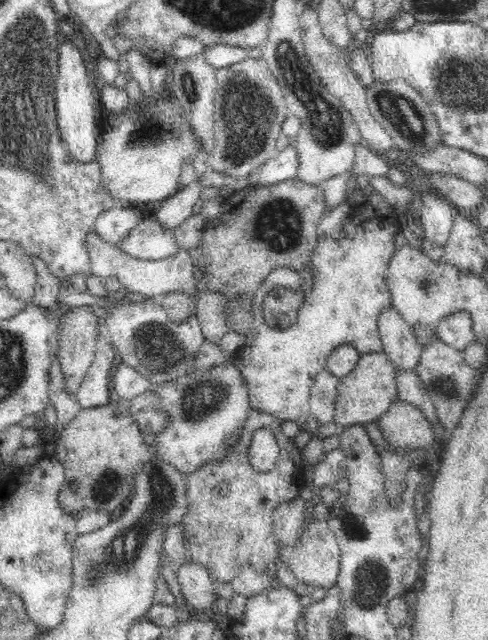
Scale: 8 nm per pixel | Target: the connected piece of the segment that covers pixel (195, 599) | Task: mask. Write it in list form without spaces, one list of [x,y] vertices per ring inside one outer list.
[[[185,562],[180,568],[177,568],[177,578],[181,586],[182,594],[187,600],[187,611],[200,612],[200,611],[214,611],[213,601],[216,600],[214,594],[214,580],[209,576],[209,570],[199,563]]]

